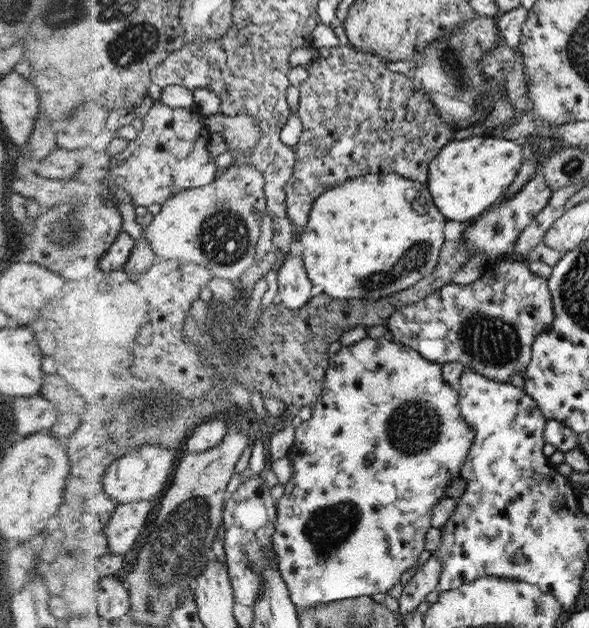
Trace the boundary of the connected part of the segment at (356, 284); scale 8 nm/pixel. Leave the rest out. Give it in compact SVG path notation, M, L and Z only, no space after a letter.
M365 175L365 177L359 177L359 179L349 179L341 185L337 185L335 189L327 192L327 195L322 195L323 199L319 198L319 203L315 205L311 215L311 223L306 229L300 233L299 240L304 245L304 260L306 261L306 268L309 277L313 279L313 283L317 285L320 292L332 295L337 299L351 299L362 297L373 297L373 299L379 299L379 297L387 297L392 293L403 291L412 285L415 285L420 279L423 279L426 275L429 275L435 269L437 265L437 258L443 241L445 241L445 235L443 235L443 229L445 229L445 215L442 214L437 204L434 203L433 195L428 187L424 187L422 183L415 180L407 179L406 177L399 177L399 175Z

